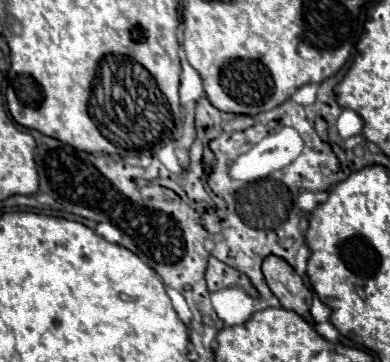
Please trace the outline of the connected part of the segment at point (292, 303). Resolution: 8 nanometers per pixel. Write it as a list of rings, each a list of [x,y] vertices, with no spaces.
[[[267,256],[263,260],[263,276],[283,308],[297,312],[305,322],[315,326],[315,320],[309,312],[313,294],[285,260],[277,256]]]

